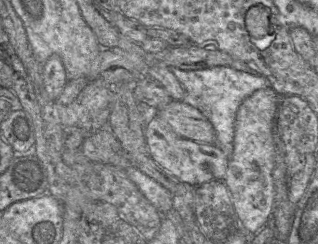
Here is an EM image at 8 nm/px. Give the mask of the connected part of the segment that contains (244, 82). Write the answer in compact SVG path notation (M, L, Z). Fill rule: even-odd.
M215 66L199 70L169 67L186 91L186 100L199 109L215 131L214 145L229 157L233 151L236 113L241 103L255 91L268 87L268 80L260 75L236 70L229 66Z

